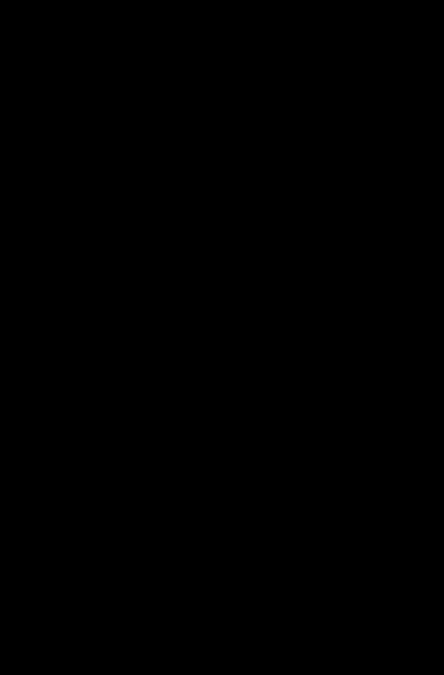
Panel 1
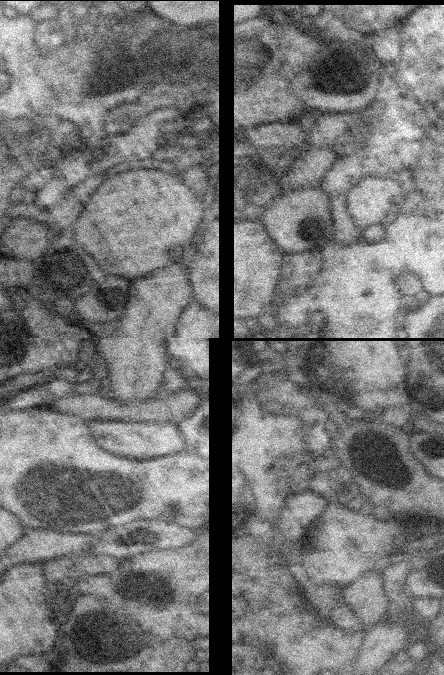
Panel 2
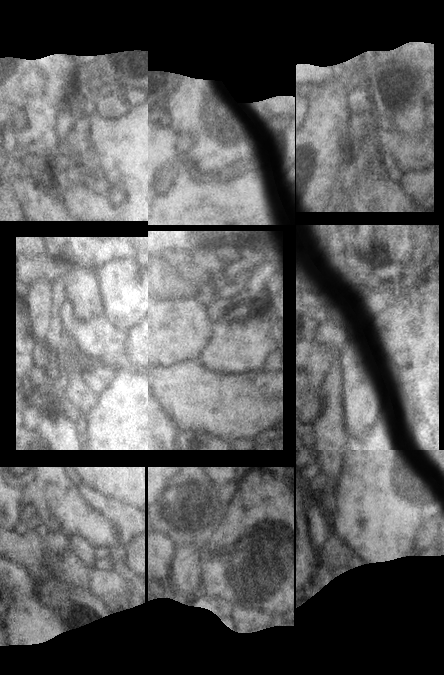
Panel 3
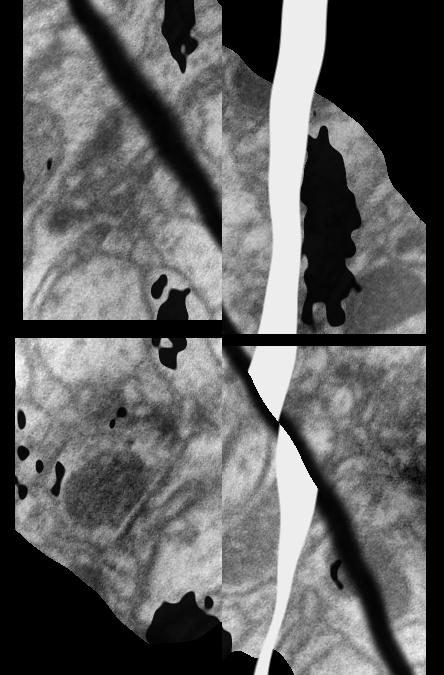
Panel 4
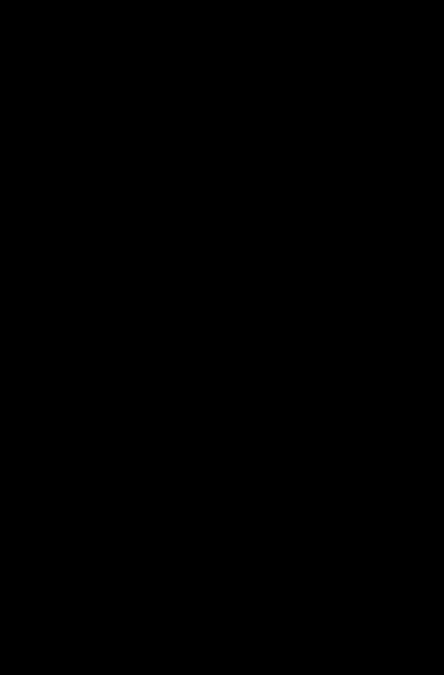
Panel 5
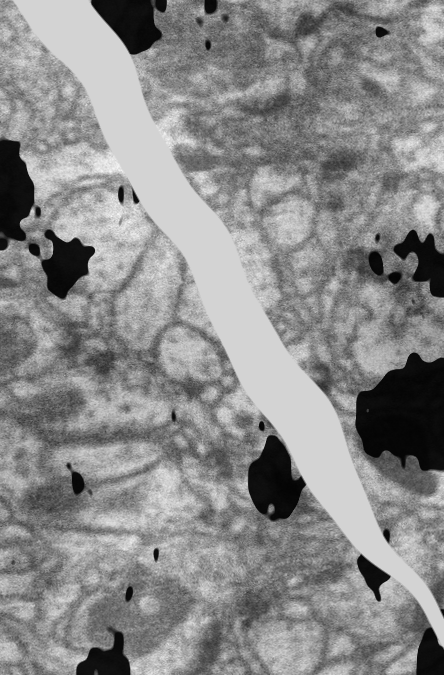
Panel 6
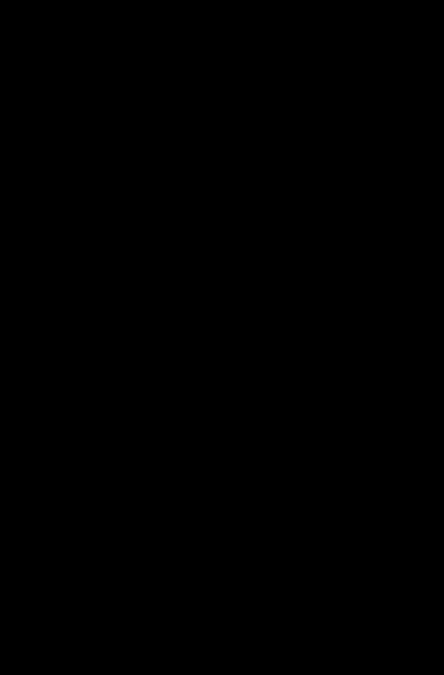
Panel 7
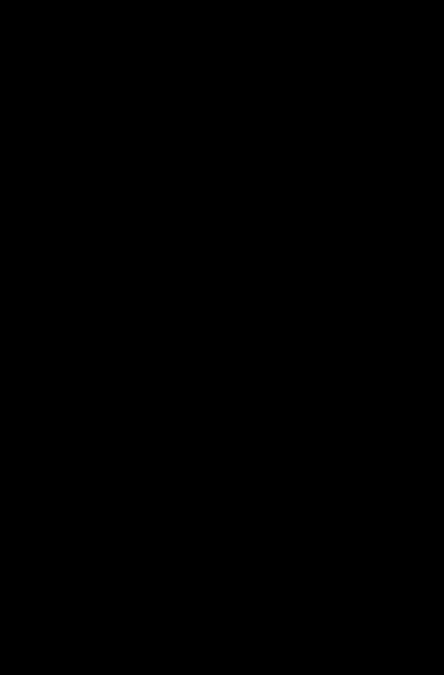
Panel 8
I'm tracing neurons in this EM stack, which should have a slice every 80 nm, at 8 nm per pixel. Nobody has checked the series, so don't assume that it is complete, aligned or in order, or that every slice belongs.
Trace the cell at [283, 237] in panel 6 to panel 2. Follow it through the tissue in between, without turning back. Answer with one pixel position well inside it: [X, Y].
[299, 222]

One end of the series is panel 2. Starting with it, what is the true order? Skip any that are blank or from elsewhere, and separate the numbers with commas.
2, 3, 4, 6

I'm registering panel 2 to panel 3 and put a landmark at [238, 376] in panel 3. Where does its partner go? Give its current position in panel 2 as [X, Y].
[172, 337]

